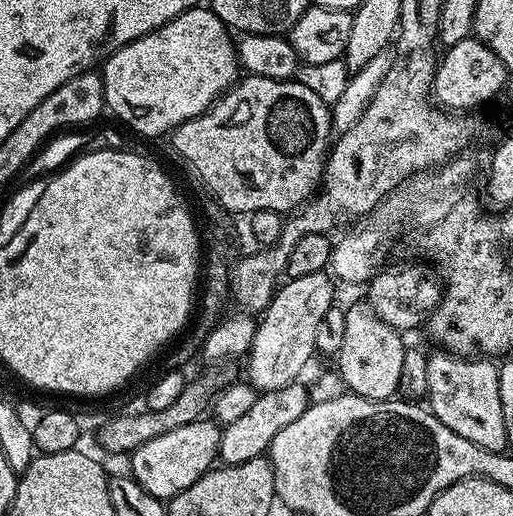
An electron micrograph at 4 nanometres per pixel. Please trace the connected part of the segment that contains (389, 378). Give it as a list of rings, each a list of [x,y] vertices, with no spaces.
[[[367,300],[355,302],[346,307],[345,336],[337,353],[339,367],[337,373],[342,385],[348,391],[365,400],[394,399],[399,394],[401,367],[405,365],[405,352],[408,347],[403,343],[404,335],[381,320]]]

